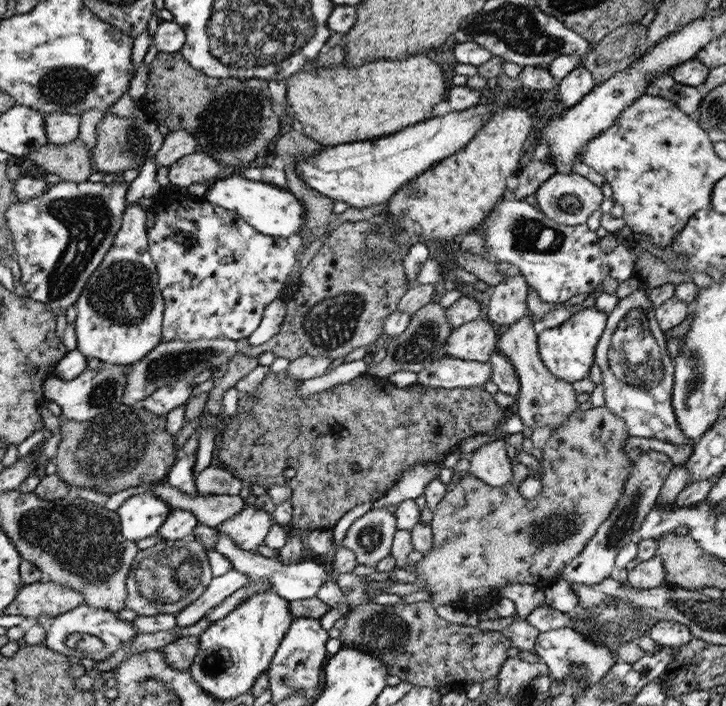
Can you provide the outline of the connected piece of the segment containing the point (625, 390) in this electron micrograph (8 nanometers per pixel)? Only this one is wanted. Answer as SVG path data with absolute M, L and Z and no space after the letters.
M641 280L640 287L631 295L622 298L613 312L608 315L604 332L601 334L595 350L595 364L602 373L604 386L604 406L626 423L630 436L656 438L665 443L694 446L697 440L684 436L672 406L674 364L666 348L665 332L658 326L652 300L648 298L648 282Z

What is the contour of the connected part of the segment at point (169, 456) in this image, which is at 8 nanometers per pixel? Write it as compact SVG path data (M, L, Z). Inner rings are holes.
M136 402L132 405L121 403L114 410L87 421L63 419L58 453L52 461L57 467L55 473L70 486L92 488L96 492L111 495L127 488L135 489L142 484L166 480L176 460L175 435L167 428L167 416L151 414L140 402Z

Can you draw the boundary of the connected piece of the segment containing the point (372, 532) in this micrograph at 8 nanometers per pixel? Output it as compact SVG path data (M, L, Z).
M371 510L350 526L343 546L353 551L360 565L375 566L391 554L396 532L397 521L392 512Z

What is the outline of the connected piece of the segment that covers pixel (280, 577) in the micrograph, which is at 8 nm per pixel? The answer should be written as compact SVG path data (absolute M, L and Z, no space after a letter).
M219 526L214 529L219 532L216 552L232 562L232 569L246 574L248 584L258 580L268 580L270 590L276 591L280 597L292 601L314 597L320 586L327 580L326 568L321 563L316 564L312 560L304 560L299 564L282 565L278 558L265 558L258 553L252 554L250 551L241 550L225 533L219 530Z

